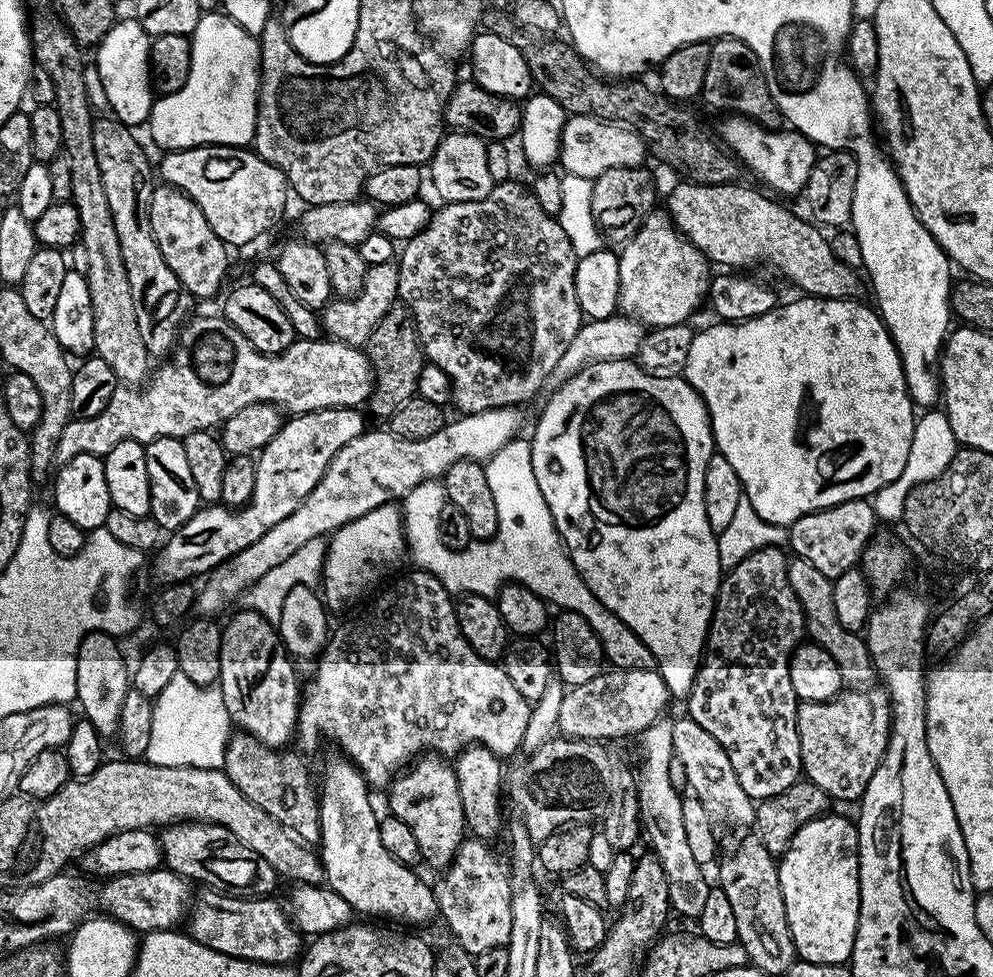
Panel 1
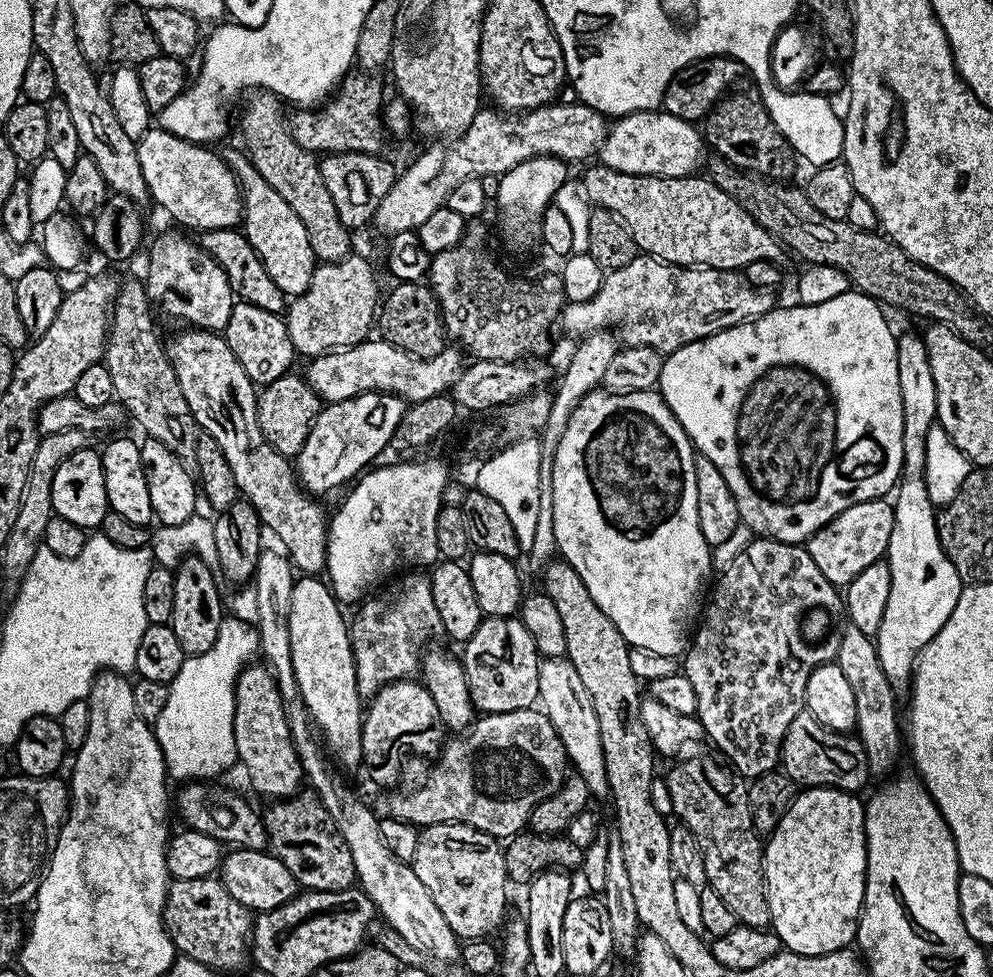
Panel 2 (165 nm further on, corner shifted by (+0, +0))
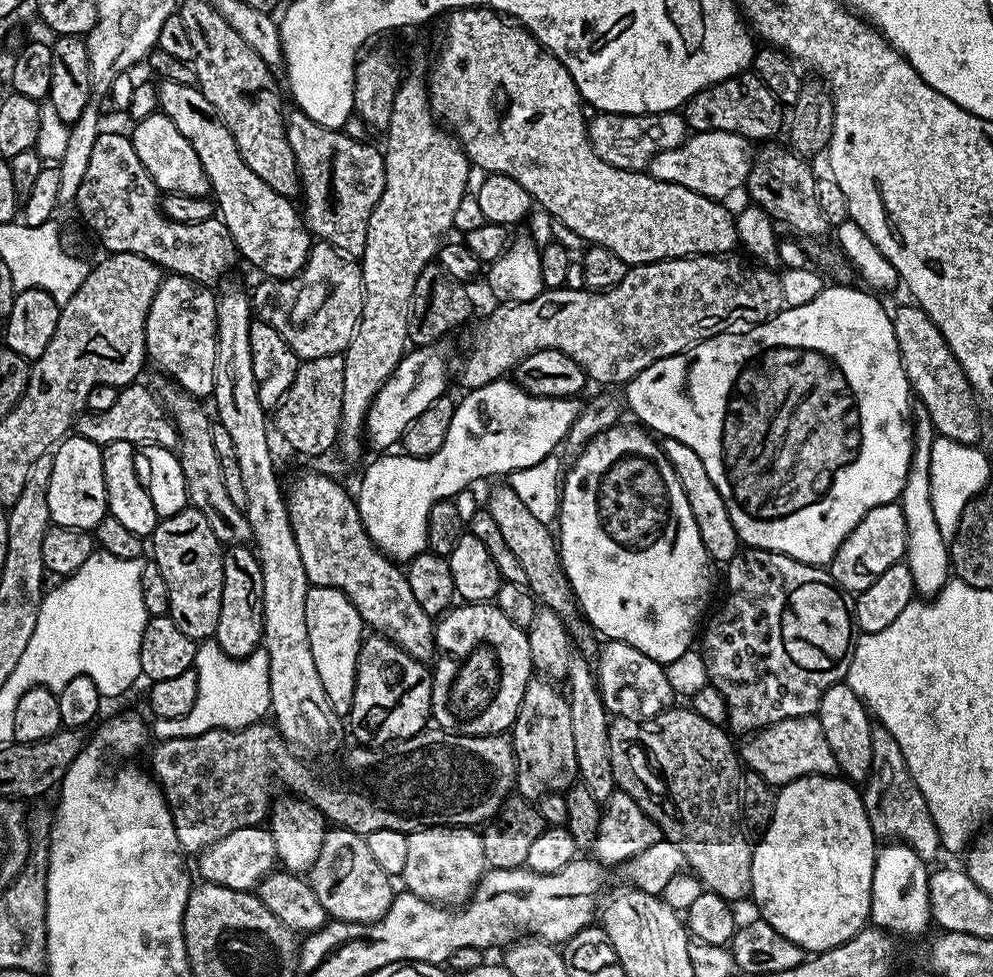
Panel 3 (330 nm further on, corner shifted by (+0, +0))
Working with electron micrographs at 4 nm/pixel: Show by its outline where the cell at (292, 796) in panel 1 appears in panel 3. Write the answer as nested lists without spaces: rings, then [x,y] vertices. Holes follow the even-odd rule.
[[[336,826],[325,833],[320,857],[310,871],[310,883],[314,894],[318,894],[318,902],[322,902],[332,920],[373,924],[376,920],[384,919],[392,905],[393,877],[378,866],[374,854],[370,854],[367,839],[348,828]]]

